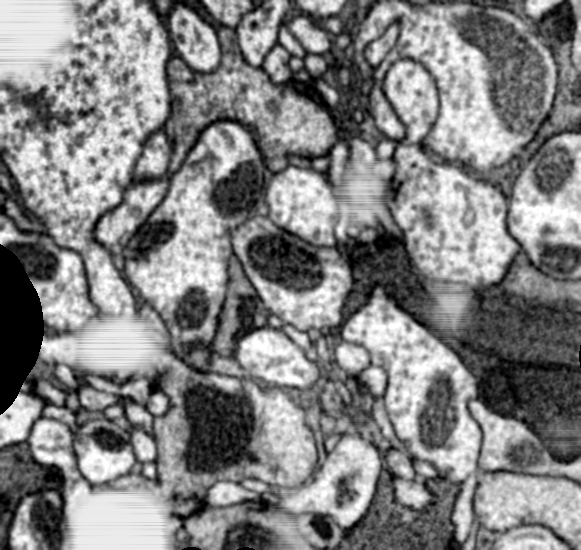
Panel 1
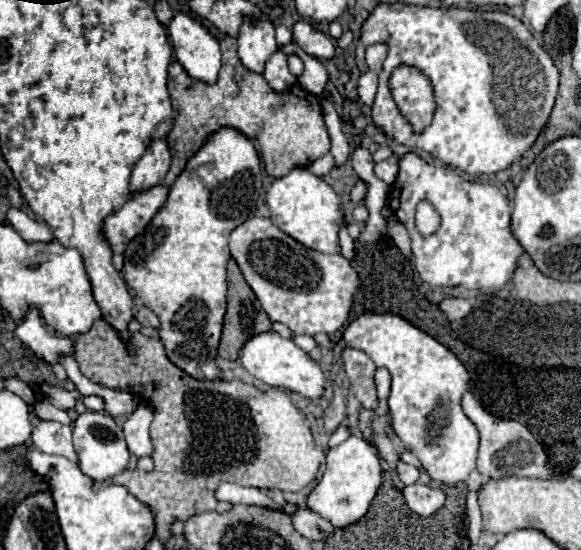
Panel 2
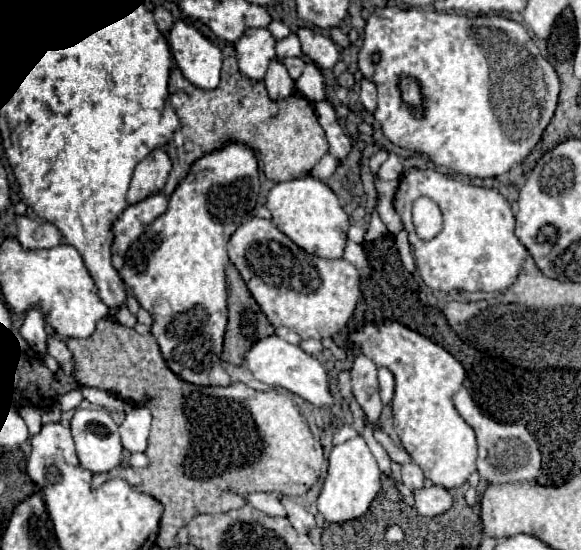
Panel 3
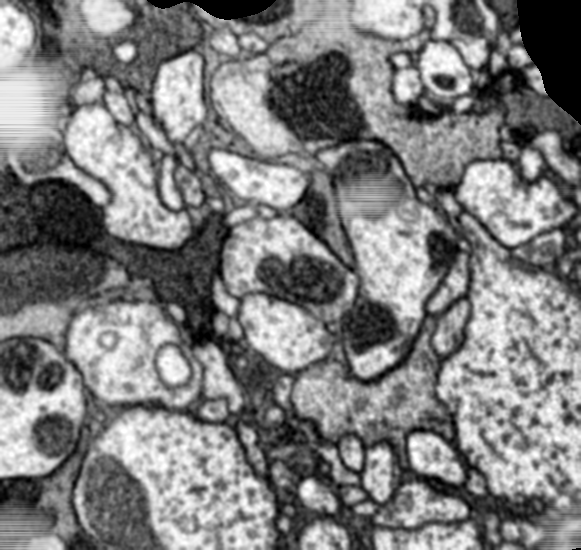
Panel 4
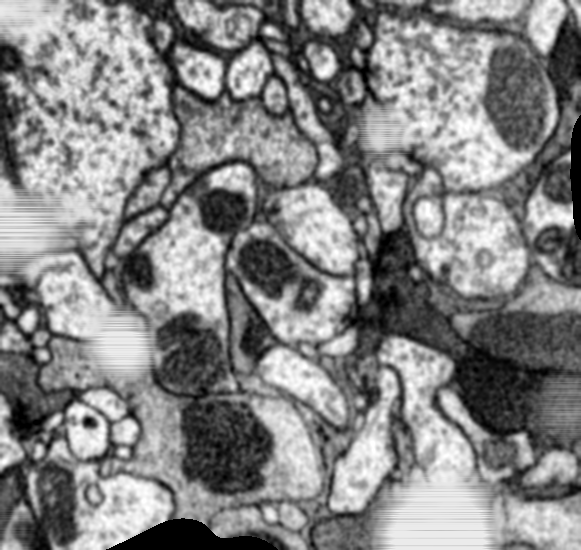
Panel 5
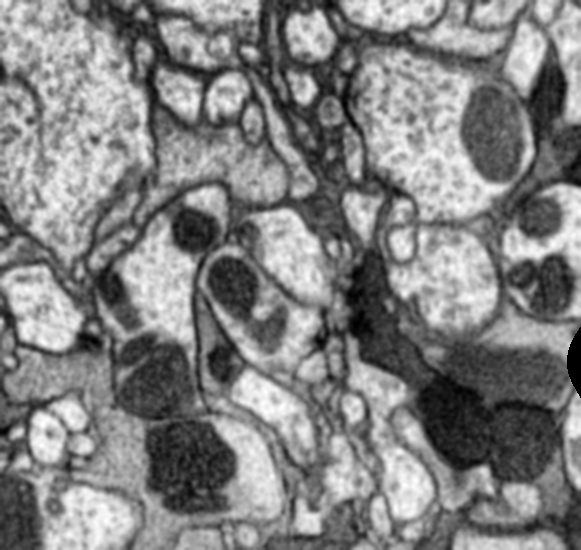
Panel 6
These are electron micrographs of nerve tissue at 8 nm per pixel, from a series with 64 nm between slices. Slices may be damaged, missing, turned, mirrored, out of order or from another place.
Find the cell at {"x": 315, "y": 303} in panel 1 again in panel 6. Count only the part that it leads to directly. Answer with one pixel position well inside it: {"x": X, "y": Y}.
{"x": 272, "y": 332}

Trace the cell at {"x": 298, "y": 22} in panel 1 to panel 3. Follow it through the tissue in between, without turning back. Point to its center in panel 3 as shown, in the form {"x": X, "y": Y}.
{"x": 321, "y": 51}

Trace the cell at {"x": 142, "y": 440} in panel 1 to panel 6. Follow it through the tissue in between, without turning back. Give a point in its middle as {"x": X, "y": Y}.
{"x": 78, "y": 444}

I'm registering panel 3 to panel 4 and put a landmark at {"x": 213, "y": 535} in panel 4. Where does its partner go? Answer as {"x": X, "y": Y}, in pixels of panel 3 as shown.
{"x": 430, "y": 42}

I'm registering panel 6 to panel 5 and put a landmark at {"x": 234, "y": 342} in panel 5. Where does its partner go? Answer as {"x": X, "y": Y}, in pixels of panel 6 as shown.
{"x": 201, "y": 360}

